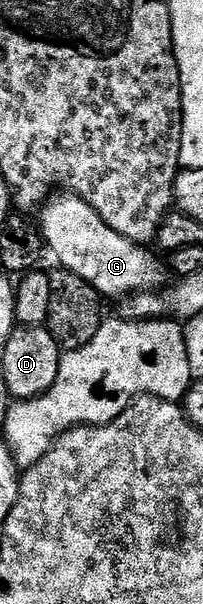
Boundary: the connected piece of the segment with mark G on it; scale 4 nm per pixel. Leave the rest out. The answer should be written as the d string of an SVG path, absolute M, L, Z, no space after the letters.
M63 193L63 198L51 197L41 207L40 229L49 253L59 258L65 269L80 276L103 296L125 296L135 292L154 292L163 285L167 267L145 245L120 236L82 198Z

